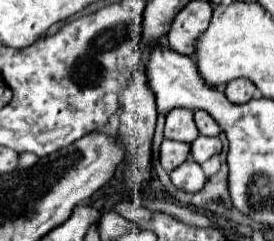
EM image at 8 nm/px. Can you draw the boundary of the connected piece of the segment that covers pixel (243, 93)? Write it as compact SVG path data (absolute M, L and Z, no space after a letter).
M233 79L227 87L225 87L225 95L231 103L247 103L253 97L255 85L249 79Z

